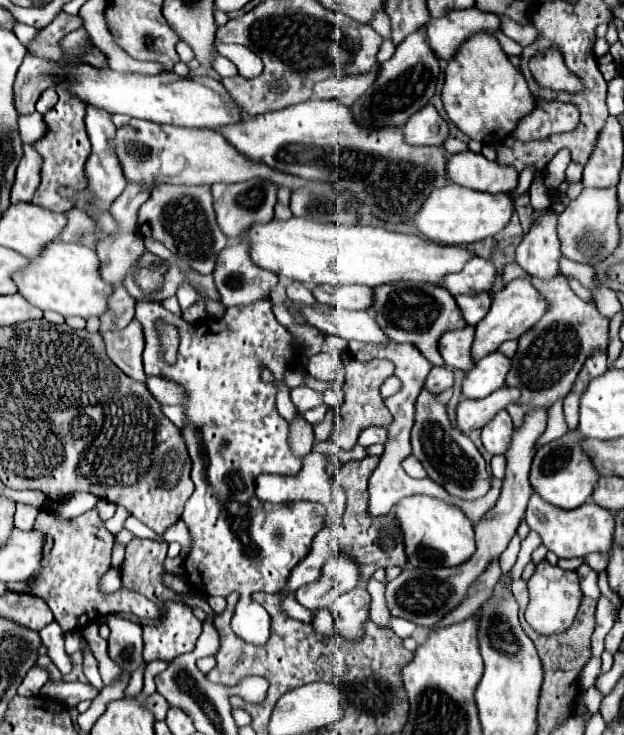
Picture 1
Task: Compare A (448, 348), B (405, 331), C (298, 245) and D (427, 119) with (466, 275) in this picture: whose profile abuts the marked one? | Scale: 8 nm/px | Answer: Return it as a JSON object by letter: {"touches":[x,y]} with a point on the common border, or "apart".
{"A":"apart","B":{"touches":[448,291]},"C":{"touches":[457,271]},"D":"apart"}

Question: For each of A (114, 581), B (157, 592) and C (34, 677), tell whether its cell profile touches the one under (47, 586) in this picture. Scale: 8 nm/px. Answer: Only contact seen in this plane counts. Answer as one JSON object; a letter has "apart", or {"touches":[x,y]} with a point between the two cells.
{"A":{"touches":[104,592]},"B":{"touches":[144,595]},"C":"apart"}

